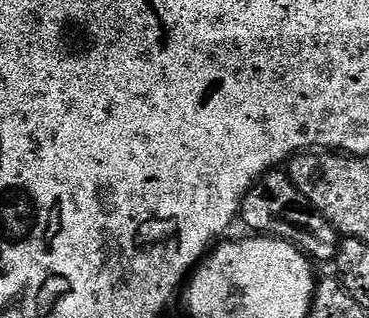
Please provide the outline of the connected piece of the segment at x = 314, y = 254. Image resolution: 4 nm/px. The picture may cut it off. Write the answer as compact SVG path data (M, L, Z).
M271 171L265 173L257 183L250 188L248 195L244 195L242 208L240 210L240 221L247 225L249 232L263 237L279 237L282 241L292 243L301 253L306 254L311 262L318 261L333 262L338 254L338 243L340 234L337 229L324 219L300 195L300 191L292 183L289 172Z

